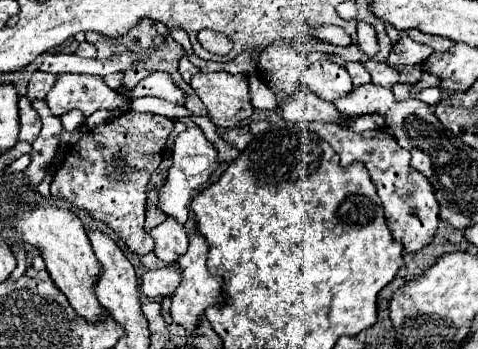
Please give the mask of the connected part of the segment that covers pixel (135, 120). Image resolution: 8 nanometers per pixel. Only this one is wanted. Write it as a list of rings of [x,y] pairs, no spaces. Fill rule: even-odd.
[[[125,112],[105,124],[99,124],[97,128],[85,132],[85,136],[75,146],[69,146],[65,160],[61,162],[61,166],[53,176],[51,194],[59,200],[69,200],[75,208],[85,210],[93,220],[105,222],[137,256],[149,254],[153,250],[153,238],[143,228],[145,204],[147,204],[145,188],[151,174],[161,164],[161,152],[167,144],[171,130],[173,130],[173,120],[165,116],[137,114],[137,112]]]

